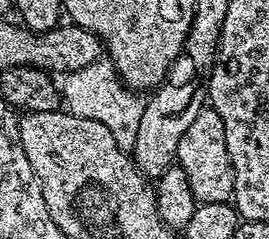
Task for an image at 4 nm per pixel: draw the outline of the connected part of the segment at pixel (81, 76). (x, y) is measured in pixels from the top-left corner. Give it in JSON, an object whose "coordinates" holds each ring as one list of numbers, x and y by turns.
{"coordinates":[[101,60,86,68,78,68,78,72,63,75,62,82,65,102,63,105,68,113,98,120,98,124,106,124,106,128,110,128,110,136,114,136,114,141,118,143,118,148,129,152,134,148,145,99,121,82,111,61]]}

